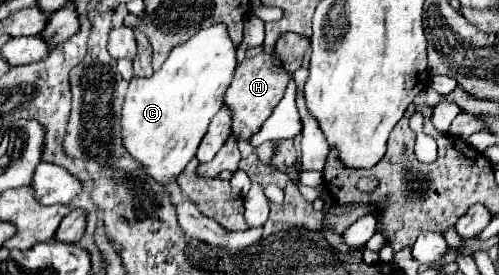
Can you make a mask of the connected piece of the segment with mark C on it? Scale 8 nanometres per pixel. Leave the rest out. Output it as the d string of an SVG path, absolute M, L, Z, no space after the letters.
M219 22L211 28L199 30L195 36L171 50L159 72L149 78L133 78L129 82L121 120L123 146L149 172L149 176L153 176L169 190L183 232L189 238L225 248L229 254L239 254L255 244L261 238L263 226L245 232L225 232L221 224L209 220L209 216L203 216L195 204L191 204L191 200L181 194L177 174L183 172L187 162L195 156L201 136L207 132L211 118L221 110L223 96L231 84L231 76L235 76L235 68L237 48L229 38L227 26Z

